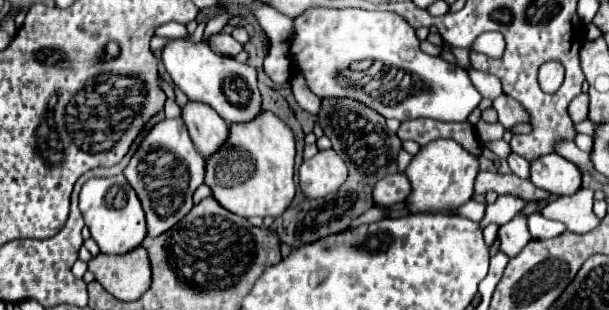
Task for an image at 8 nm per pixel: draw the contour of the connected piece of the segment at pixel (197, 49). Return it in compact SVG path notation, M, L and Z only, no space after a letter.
M197 20L187 24L187 35L169 39L163 47L163 65L171 75L173 83L191 99L213 107L227 123L251 121L261 111L261 95L257 89L255 67L239 63L233 57L217 55L205 41L191 41L191 35L198 25Z

